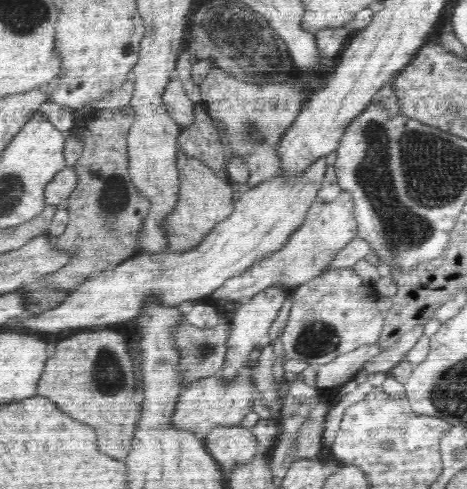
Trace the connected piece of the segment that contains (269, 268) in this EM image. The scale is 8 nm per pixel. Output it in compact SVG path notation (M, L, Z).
M327 166L326 178L318 192L306 220L292 234L291 240L274 254L264 256L254 266L250 266L240 276L234 276L226 284L216 289L210 296L214 300L232 300L243 302L272 285L278 285L290 292L301 284L316 278L335 259L336 253L342 251L352 240L357 238L357 222L353 214L355 207L350 193L340 189L336 180L335 168Z

